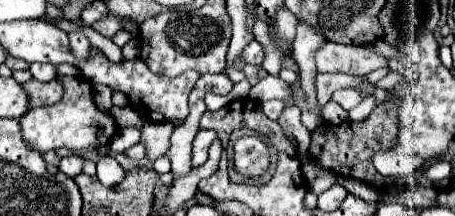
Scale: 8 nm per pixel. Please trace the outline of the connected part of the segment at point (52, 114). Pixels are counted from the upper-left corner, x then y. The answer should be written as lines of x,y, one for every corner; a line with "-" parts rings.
56,76
64,88
64,96
60,102
54,106
44,106
44,108
34,108
28,114
24,114
18,122
22,128
24,142
40,152
46,154
50,150
58,148
70,148
70,150
88,150
88,152
98,152
104,148
110,138
116,132
116,122
112,116
106,116
98,112
94,98
92,98
92,84
84,78
70,78
70,76

